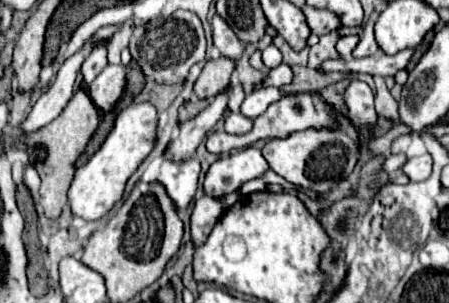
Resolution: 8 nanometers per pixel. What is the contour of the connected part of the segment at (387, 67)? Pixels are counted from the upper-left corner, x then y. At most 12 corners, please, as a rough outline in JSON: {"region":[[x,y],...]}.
{"region":[[413,49],[383,51],[361,59],[327,59],[321,73],[395,75],[405,69]]}

